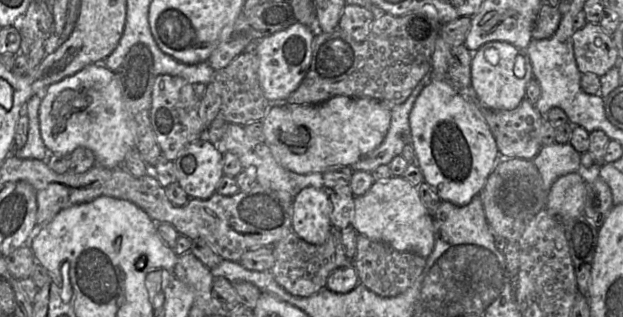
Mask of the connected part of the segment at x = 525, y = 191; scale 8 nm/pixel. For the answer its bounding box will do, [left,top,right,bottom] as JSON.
[479,159,547,242]

